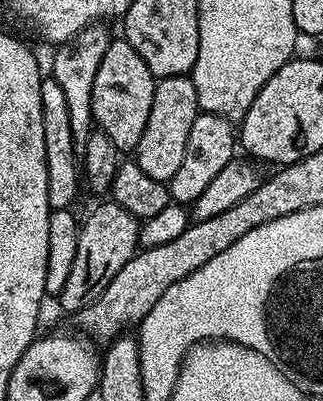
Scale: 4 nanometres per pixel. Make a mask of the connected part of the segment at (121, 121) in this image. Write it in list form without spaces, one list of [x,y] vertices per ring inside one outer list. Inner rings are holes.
[[[124,39],[110,40],[107,55],[103,55],[103,63],[99,63],[99,72],[95,74],[95,87],[91,91],[93,104],[93,120],[96,128],[104,132],[111,143],[120,151],[136,150],[139,139],[143,139],[143,127],[147,127],[147,115],[151,115],[151,99],[155,95],[157,81],[153,72],[143,63],[139,51],[131,47]]]

